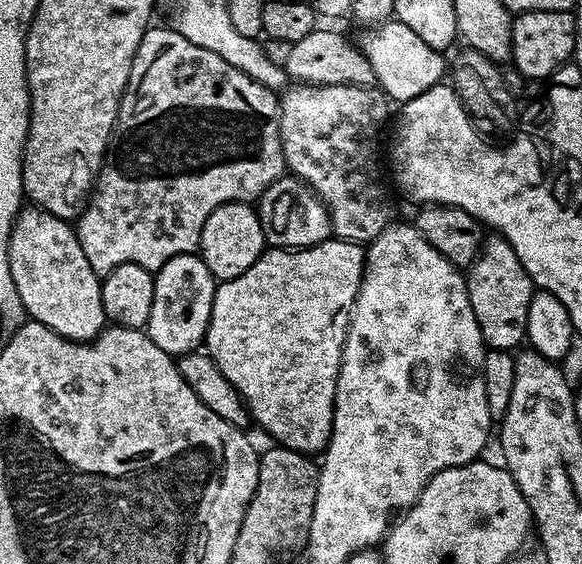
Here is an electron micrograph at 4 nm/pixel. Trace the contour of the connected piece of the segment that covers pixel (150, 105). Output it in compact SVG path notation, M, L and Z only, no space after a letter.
M151 25L147 27L144 37L136 49L130 80L126 86L126 92L122 95L122 103L118 107L118 121L112 136L112 146L103 162L102 170L96 176L96 186L93 188L84 210L76 220L78 240L84 249L84 257L88 257L88 265L92 265L92 269L99 277L109 275L112 269L125 263L135 263L152 273L157 273L172 257L197 252L202 242L204 221L208 221L208 217L216 208L225 203L250 203L257 200L268 189L268 185L283 178L287 166L282 152L279 106L280 99L275 92L252 81L252 77L240 73L240 69L228 65L228 61L224 61L224 57L212 53L212 49L192 45L192 41L188 41L188 37L184 37L179 31L174 30L173 26Z

